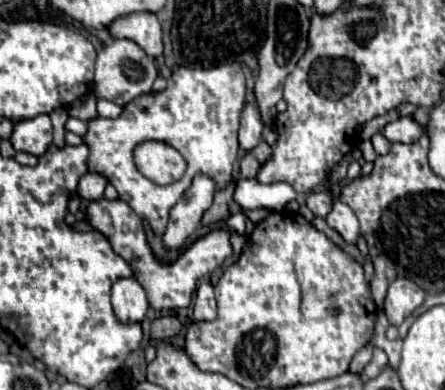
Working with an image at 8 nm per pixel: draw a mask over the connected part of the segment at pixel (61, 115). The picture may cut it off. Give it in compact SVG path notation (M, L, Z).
M59 108L54 110L49 116L53 126L52 143L58 148L62 148L65 146L65 124L69 118L69 114L65 108Z

